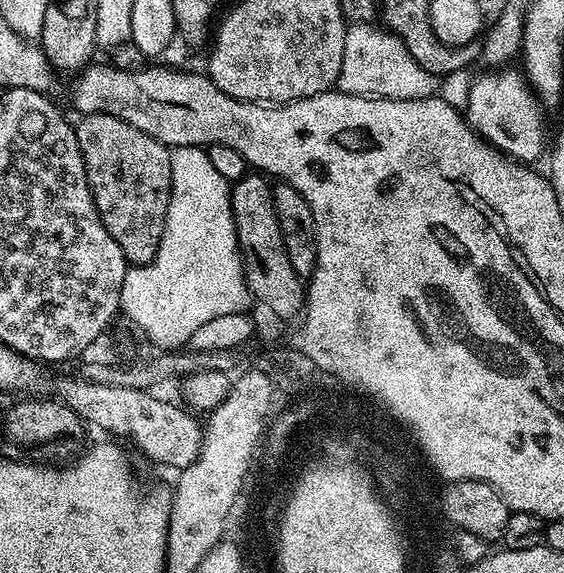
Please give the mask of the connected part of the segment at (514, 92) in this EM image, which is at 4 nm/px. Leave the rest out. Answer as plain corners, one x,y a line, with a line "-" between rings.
496,68
484,72
468,90
468,125
495,150
517,162
536,164
544,150
544,113
536,93
519,69

